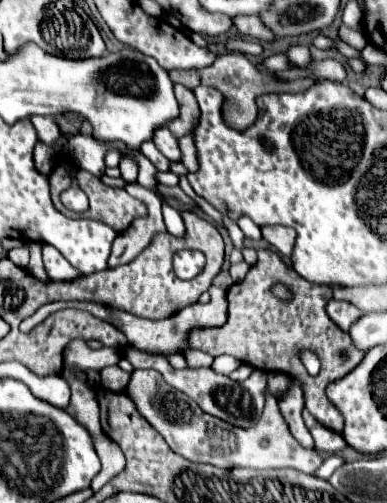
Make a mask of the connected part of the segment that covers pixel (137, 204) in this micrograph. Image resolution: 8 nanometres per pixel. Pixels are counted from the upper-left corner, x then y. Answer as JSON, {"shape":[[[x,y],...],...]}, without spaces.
{"shape":[[[75,167],[76,182],[89,199],[84,217],[101,221],[119,233],[131,225],[133,219],[145,217],[147,209],[141,201],[127,195],[125,189],[107,187],[95,175]]]}

